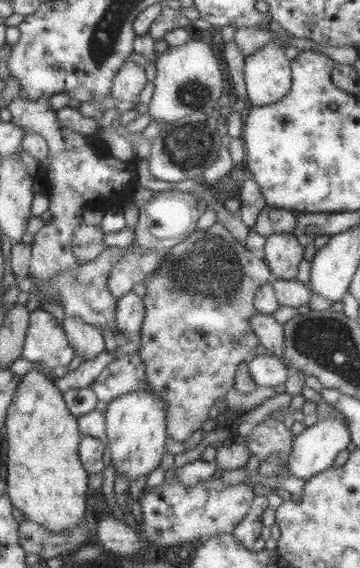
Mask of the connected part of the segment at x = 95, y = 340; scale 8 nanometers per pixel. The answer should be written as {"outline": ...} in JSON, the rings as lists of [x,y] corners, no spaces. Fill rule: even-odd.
{"outline":[[[65,316],[62,324],[70,345],[84,361],[94,359],[99,353],[106,351],[106,337],[99,327],[86,323],[78,316]]]}

